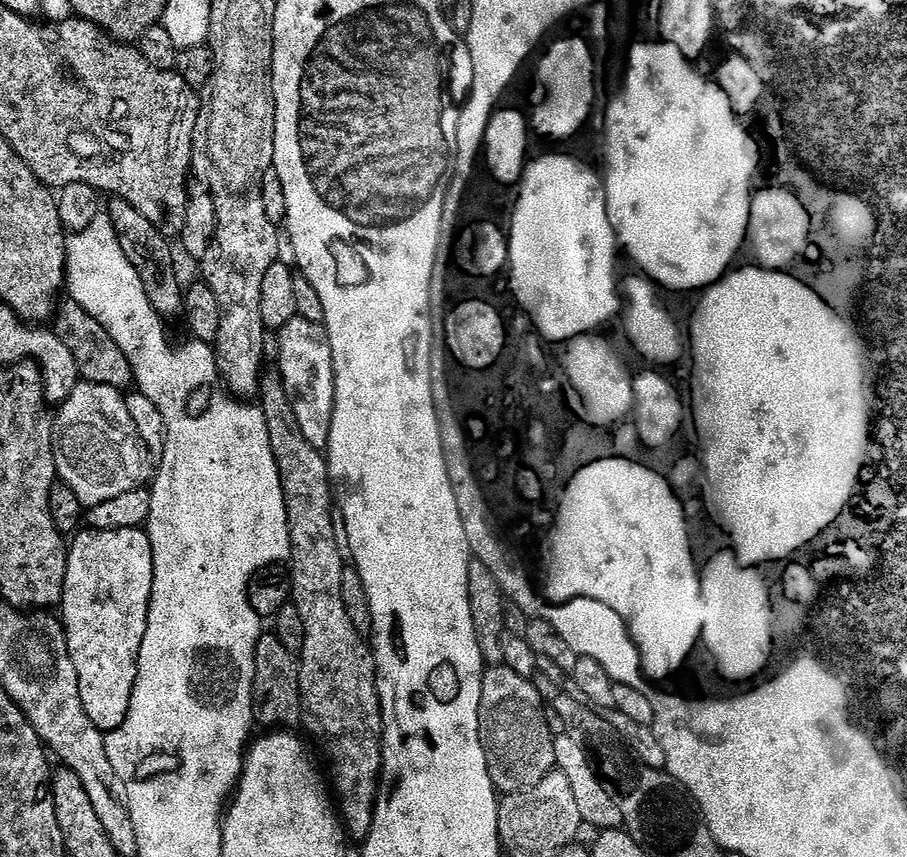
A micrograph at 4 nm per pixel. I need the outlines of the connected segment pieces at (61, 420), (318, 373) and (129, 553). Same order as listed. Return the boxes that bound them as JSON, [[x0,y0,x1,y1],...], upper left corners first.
[[51,382,150,509],[276,318,336,450],[58,528,154,734]]

